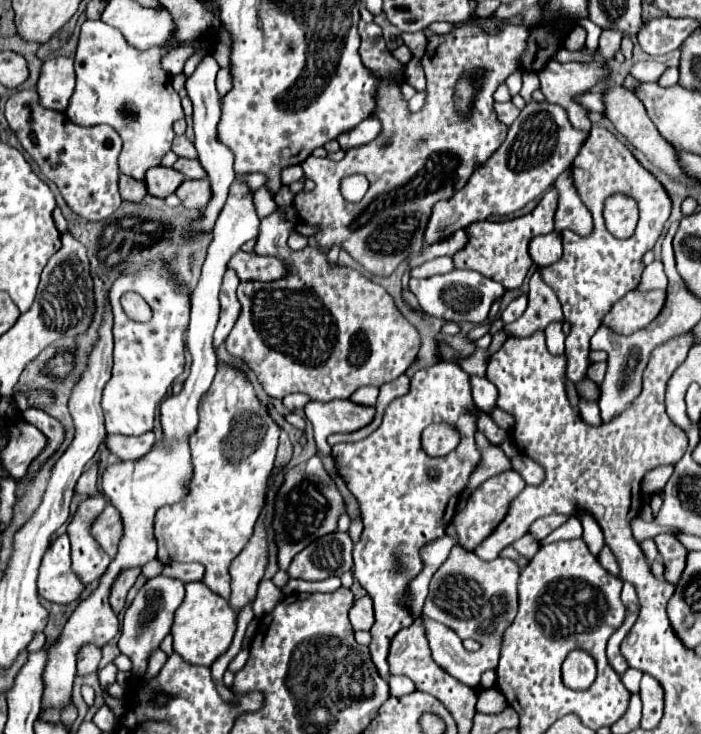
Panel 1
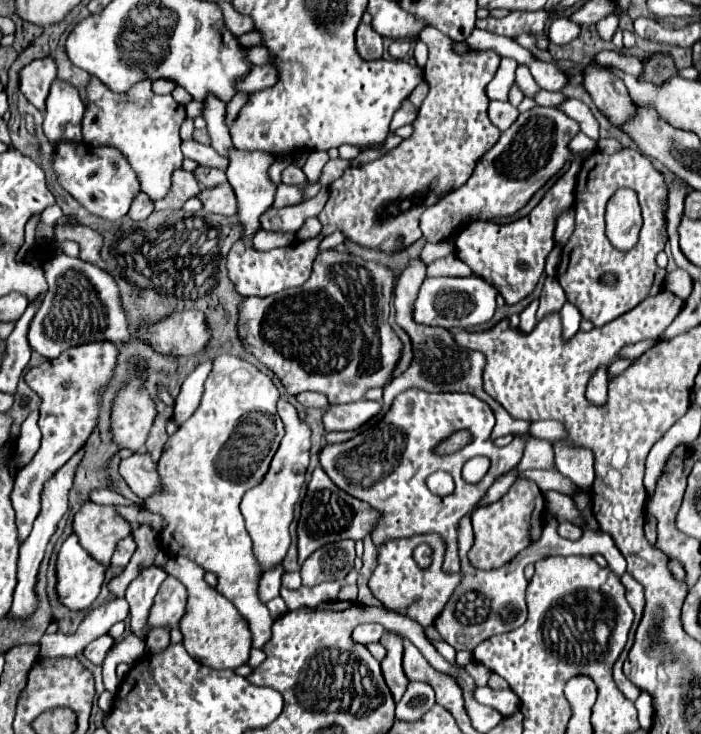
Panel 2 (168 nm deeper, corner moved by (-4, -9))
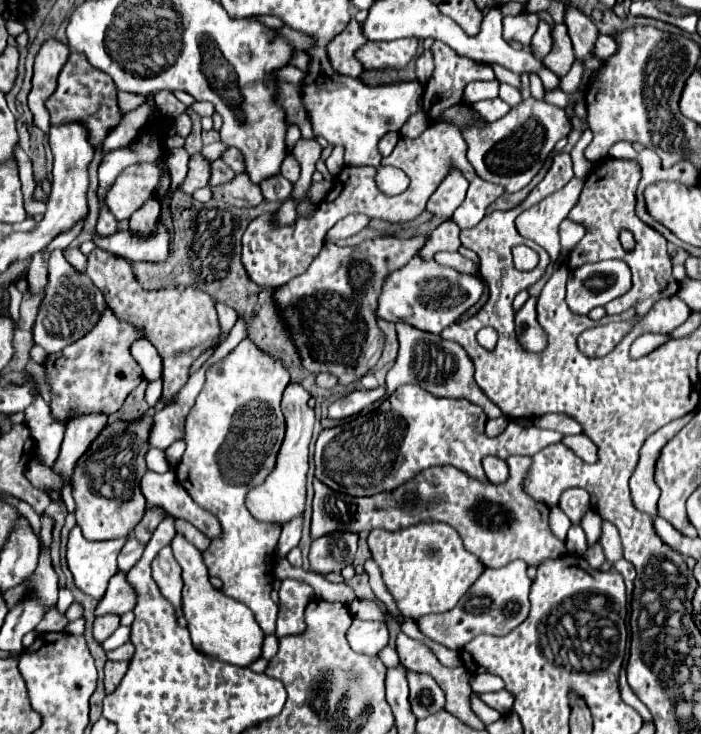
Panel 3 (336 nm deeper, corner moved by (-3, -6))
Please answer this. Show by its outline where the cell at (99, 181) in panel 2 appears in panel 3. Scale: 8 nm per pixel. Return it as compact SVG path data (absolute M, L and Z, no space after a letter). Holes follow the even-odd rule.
M154 164L128 166L106 192L106 208L116 216L116 220L130 218L132 212L136 212L152 196L160 174L160 168Z

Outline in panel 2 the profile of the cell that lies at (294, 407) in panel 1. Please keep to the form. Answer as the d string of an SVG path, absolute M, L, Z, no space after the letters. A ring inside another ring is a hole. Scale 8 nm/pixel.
M305 391L305 393L301 393L301 395L297 397L297 401L299 401L301 405L305 405L305 407L327 407L327 405L329 405L327 397L325 397L323 393L315 393L315 391Z

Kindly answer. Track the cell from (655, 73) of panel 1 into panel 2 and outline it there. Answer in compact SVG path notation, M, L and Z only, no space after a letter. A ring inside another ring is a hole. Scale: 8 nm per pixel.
M601 51L594 56L601 65L609 65L609 67L615 67L619 71L625 71L629 75L635 75L639 77L641 71L643 71L643 63L633 57L633 55L627 55L623 51Z

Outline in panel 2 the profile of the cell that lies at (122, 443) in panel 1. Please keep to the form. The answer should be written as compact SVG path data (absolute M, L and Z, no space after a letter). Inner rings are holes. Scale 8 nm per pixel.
M135 453L127 459L123 459L121 465L119 465L119 473L125 479L125 483L129 485L129 489L141 501L145 501L147 497L163 491L161 477L157 473L157 463L151 459L149 453L145 453L145 455Z

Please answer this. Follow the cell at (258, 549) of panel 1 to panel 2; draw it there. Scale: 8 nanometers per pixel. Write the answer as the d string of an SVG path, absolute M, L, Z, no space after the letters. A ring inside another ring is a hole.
M279 401L277 403L279 417L285 425L285 437L271 461L271 467L265 475L265 479L249 489L243 495L241 501L241 513L247 523L247 531L253 539L255 545L255 555L263 567L263 571L271 569L283 557L287 555L287 549L291 545L291 535L289 535L289 525L293 523L293 513L295 513L295 503L301 499L301 487L305 483L305 471L309 467L309 447L311 447L311 429L305 421L299 419L297 407L289 401Z

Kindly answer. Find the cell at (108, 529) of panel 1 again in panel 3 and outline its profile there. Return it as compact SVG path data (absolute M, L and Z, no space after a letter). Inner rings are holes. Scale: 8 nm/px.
M130 536L130 538L126 540L126 544L124 544L124 548L120 550L120 556L118 556L118 570L128 572L128 570L140 560L142 552L144 552L144 546L142 546L138 540L134 540L134 536Z

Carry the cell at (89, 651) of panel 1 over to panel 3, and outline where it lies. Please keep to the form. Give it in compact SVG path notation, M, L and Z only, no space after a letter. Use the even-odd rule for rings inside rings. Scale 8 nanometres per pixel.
M100 616L98 620L94 620L94 628L92 628L92 634L94 634L94 640L98 644L102 644L116 628L120 626L120 618L118 616Z

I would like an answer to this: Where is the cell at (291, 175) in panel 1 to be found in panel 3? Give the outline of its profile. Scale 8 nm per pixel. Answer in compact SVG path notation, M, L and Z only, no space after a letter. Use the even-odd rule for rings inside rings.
M288 154L288 156L284 158L282 168L280 168L280 174L282 174L286 180L290 180L292 184L298 180L298 176L300 176L300 166L298 166L298 162L296 162L296 158L294 158L292 154Z

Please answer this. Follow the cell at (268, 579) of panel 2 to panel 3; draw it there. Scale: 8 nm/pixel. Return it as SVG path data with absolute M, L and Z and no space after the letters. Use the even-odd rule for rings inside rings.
M302 518L290 520L280 534L280 540L276 544L276 558L286 558L286 554L298 546L300 542L300 530L302 530Z

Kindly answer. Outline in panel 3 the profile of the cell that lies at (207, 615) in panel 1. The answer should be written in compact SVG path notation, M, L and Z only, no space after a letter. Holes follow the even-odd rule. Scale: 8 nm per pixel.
M176 536L172 540L172 552L182 568L182 612L188 622L188 630L194 642L194 648L210 658L218 658L222 662L234 666L250 666L262 654L264 634L254 620L254 614L248 606L238 600L228 598L220 590L216 590L208 580L208 568L202 560L202 552L186 542L184 536Z

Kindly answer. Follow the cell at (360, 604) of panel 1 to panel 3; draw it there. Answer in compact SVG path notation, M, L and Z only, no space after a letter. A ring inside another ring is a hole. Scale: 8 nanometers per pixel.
M354 618L346 638L354 652L376 656L378 650L388 644L388 628L384 622L364 622Z

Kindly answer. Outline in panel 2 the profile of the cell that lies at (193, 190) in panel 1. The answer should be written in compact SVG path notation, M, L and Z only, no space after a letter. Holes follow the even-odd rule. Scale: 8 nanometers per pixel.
M229 183L217 185L213 189L203 189L199 199L203 201L203 209L207 213L219 213L219 215L235 215L237 213L237 197Z

